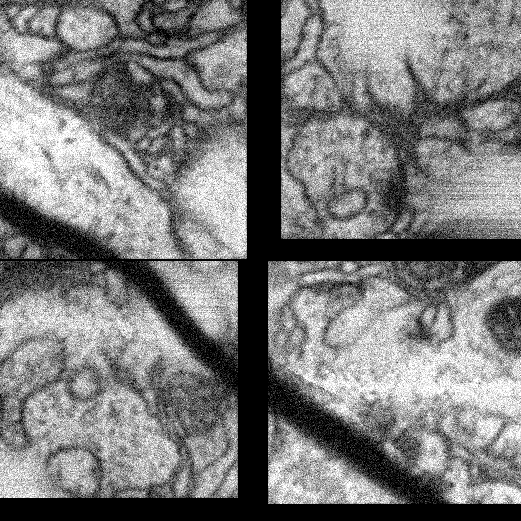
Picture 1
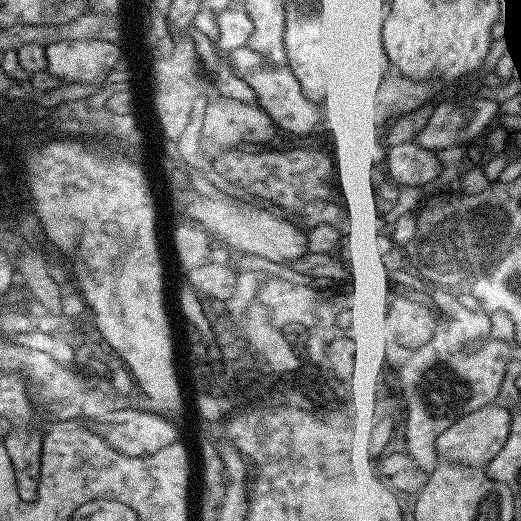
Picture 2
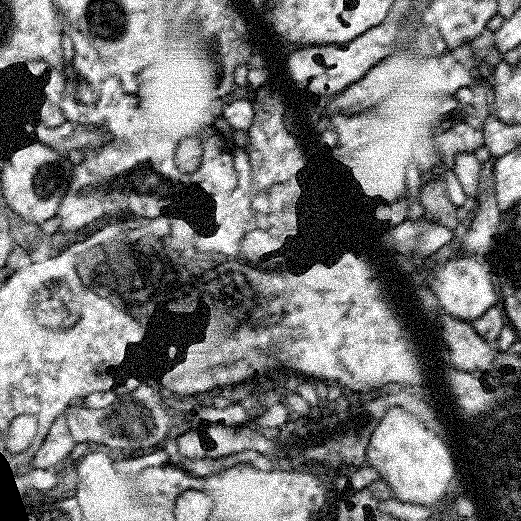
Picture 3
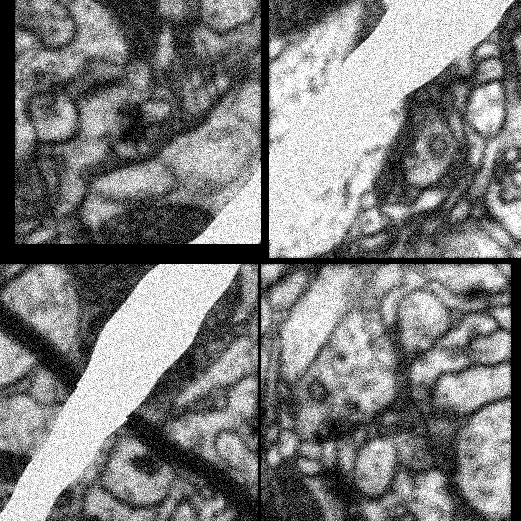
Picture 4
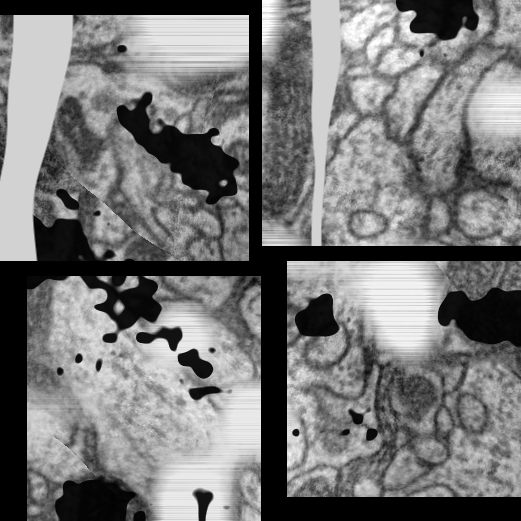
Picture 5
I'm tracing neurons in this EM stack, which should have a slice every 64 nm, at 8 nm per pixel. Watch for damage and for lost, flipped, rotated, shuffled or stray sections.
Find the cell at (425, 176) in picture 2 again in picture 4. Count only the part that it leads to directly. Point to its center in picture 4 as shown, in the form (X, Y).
(375, 468)

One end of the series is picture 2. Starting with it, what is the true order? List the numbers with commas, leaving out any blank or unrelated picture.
2, 4, 1, 3, 5

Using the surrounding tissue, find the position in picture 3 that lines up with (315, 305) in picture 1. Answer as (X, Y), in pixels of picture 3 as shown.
(225, 172)

